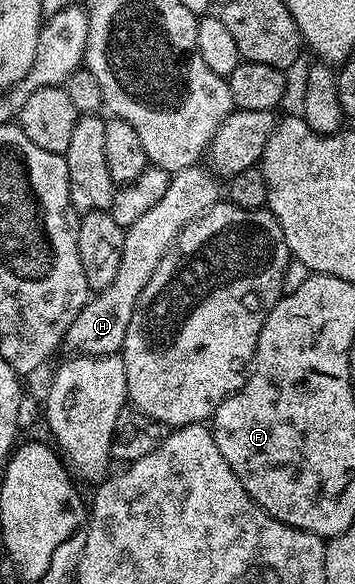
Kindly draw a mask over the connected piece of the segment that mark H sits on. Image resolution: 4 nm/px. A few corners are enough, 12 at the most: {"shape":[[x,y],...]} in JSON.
{"shape":[[199,164],[125,229],[121,266],[73,318],[72,353],[122,349],[141,290],[221,184]]}

